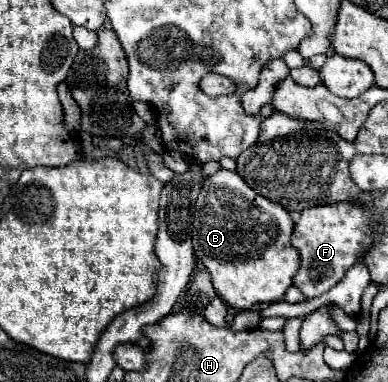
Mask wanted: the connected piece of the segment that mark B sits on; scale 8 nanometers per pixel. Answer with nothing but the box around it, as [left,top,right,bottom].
[194,169,300,309]

